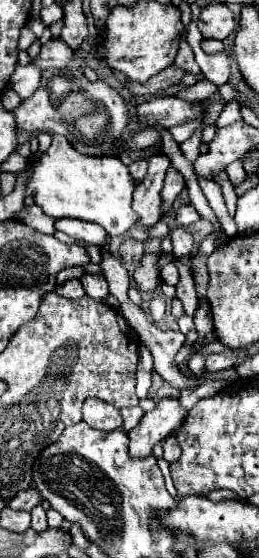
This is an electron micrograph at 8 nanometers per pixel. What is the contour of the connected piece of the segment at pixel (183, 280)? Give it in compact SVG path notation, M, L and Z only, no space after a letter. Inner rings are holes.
M176 261L176 267L180 271L180 281L176 285L176 297L182 301L184 305L184 315L192 317L196 307L198 307L198 297L196 297L196 287L194 287L194 277L190 267L186 267L184 263Z

